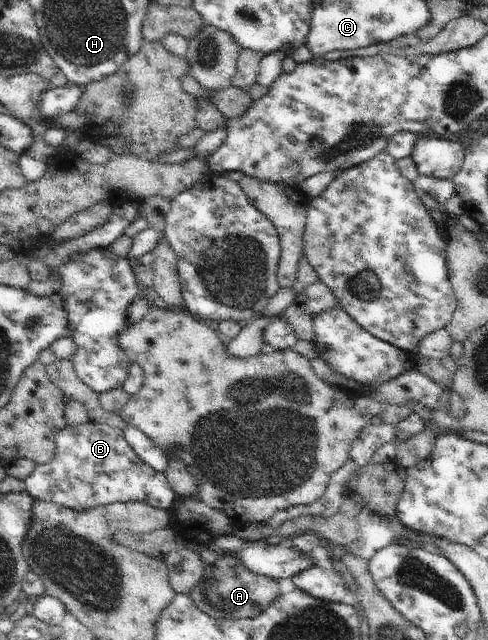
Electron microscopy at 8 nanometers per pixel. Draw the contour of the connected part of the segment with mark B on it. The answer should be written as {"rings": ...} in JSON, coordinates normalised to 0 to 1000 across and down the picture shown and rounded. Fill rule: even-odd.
{"rings":[[[193,658],[137,664],[121,672],[111,716],[94,725],[74,727],[49,756],[51,766],[72,780],[107,783],[158,798],[236,784],[289,784],[346,798],[359,788],[359,769],[338,738],[324,738],[299,725],[266,700],[250,672]]]}

